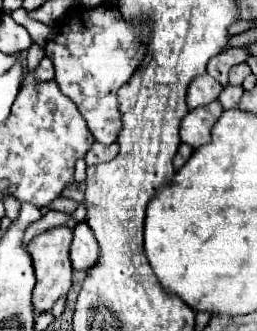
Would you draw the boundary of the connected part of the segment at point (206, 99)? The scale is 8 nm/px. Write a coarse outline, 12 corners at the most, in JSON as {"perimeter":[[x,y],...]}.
{"perimeter":[[201,75],[187,89],[187,107],[197,109],[215,101],[221,85]]}

